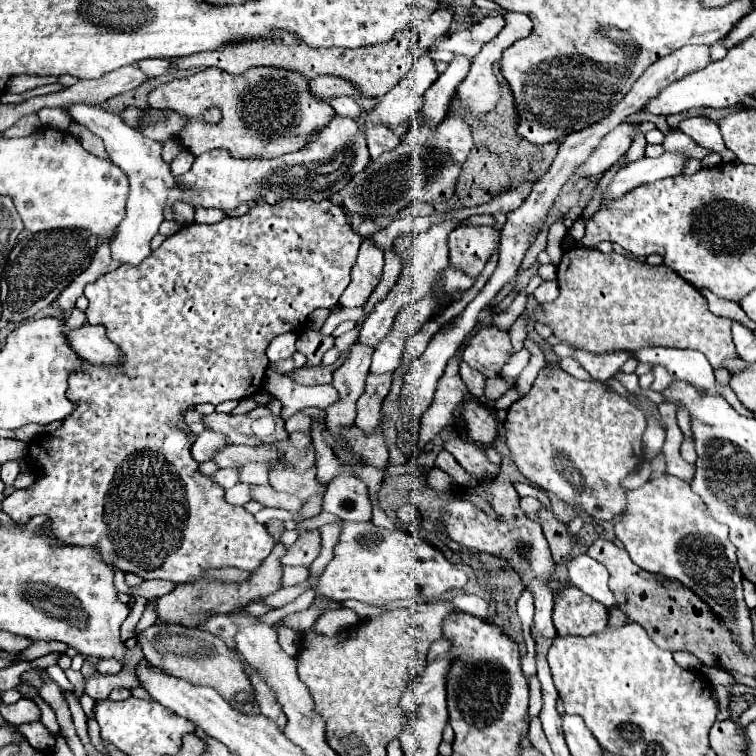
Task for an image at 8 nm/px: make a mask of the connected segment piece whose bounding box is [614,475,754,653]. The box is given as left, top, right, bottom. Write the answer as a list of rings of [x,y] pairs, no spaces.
[[[662,475],[628,491],[626,507],[614,533],[640,569],[680,581],[686,589],[692,589],[716,613],[720,625],[732,633],[732,641],[744,653],[752,653],[754,631],[750,609],[742,597],[736,547],[728,537],[728,527],[712,519],[704,501],[690,489],[690,483],[674,475]]]

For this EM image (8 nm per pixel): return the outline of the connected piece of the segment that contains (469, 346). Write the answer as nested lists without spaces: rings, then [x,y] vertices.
[[[482,327],[468,339],[462,359],[486,377],[494,377],[512,357],[510,349],[512,345],[508,332],[498,331],[494,327]]]

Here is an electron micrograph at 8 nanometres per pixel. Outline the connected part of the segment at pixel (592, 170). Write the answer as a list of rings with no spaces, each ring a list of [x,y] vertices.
[[[620,123],[612,133],[604,137],[600,147],[590,157],[590,161],[586,161],[576,173],[590,177],[590,175],[610,169],[628,151],[636,133],[646,135],[652,129],[654,129],[654,123]]]

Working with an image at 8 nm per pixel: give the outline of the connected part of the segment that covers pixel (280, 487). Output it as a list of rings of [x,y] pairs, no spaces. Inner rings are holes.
[[[270,463],[268,465],[268,475],[270,475],[270,485],[276,491],[286,491],[302,499],[306,503],[314,493],[324,493],[326,487],[322,487],[316,481],[316,467],[308,469],[306,473],[296,473],[294,469],[284,469],[282,463]]]

